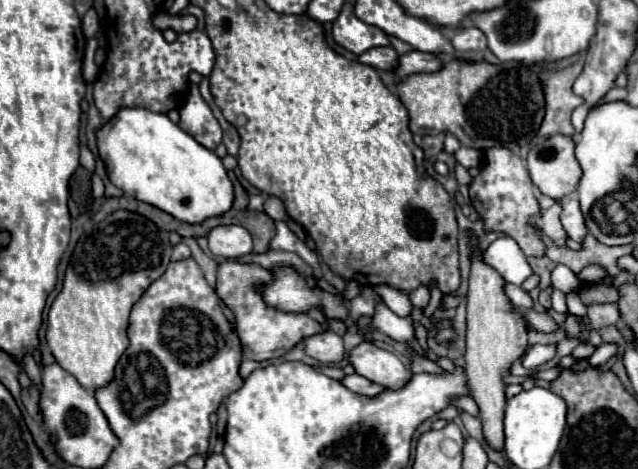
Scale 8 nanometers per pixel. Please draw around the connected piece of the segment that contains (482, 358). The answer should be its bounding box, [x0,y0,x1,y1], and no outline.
[466,256,526,450]

